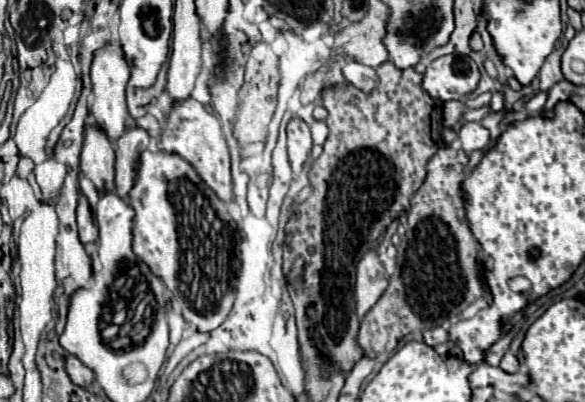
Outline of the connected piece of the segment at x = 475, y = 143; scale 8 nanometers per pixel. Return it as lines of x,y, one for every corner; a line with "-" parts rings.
465,122
463,128
459,130
459,142
461,148
469,154
473,150
487,150
491,144
491,136
489,130
483,128
477,122

